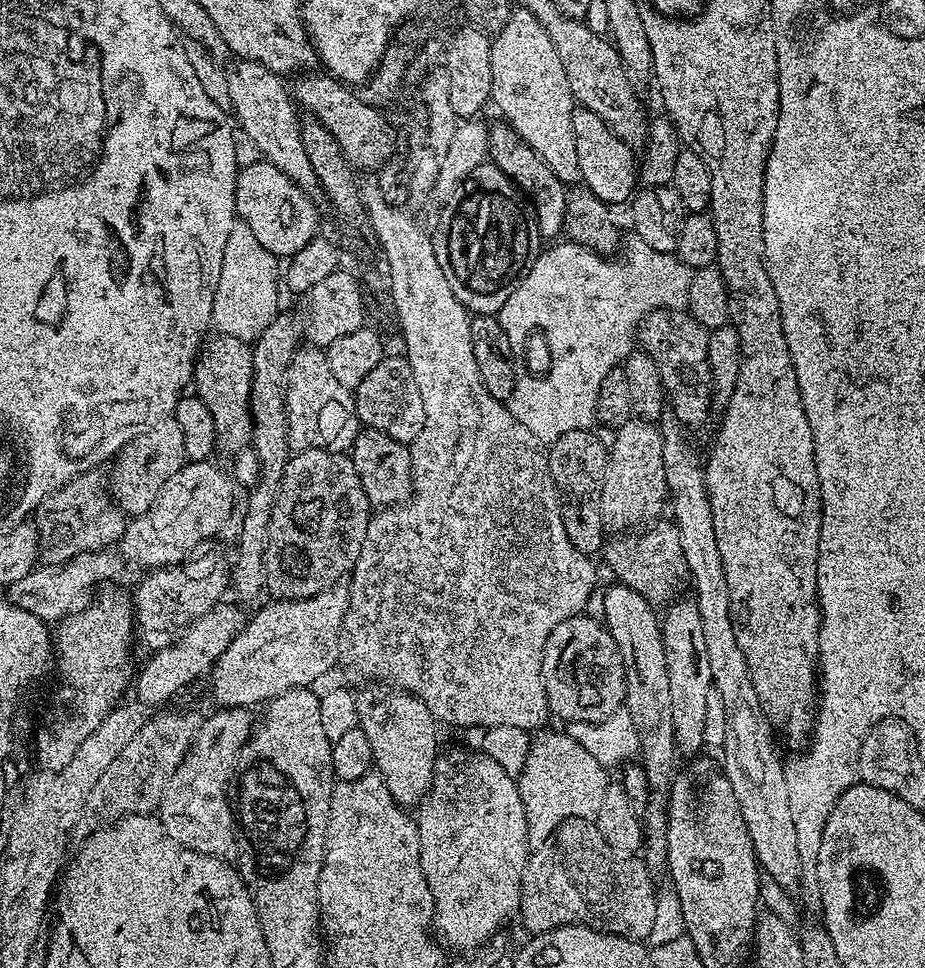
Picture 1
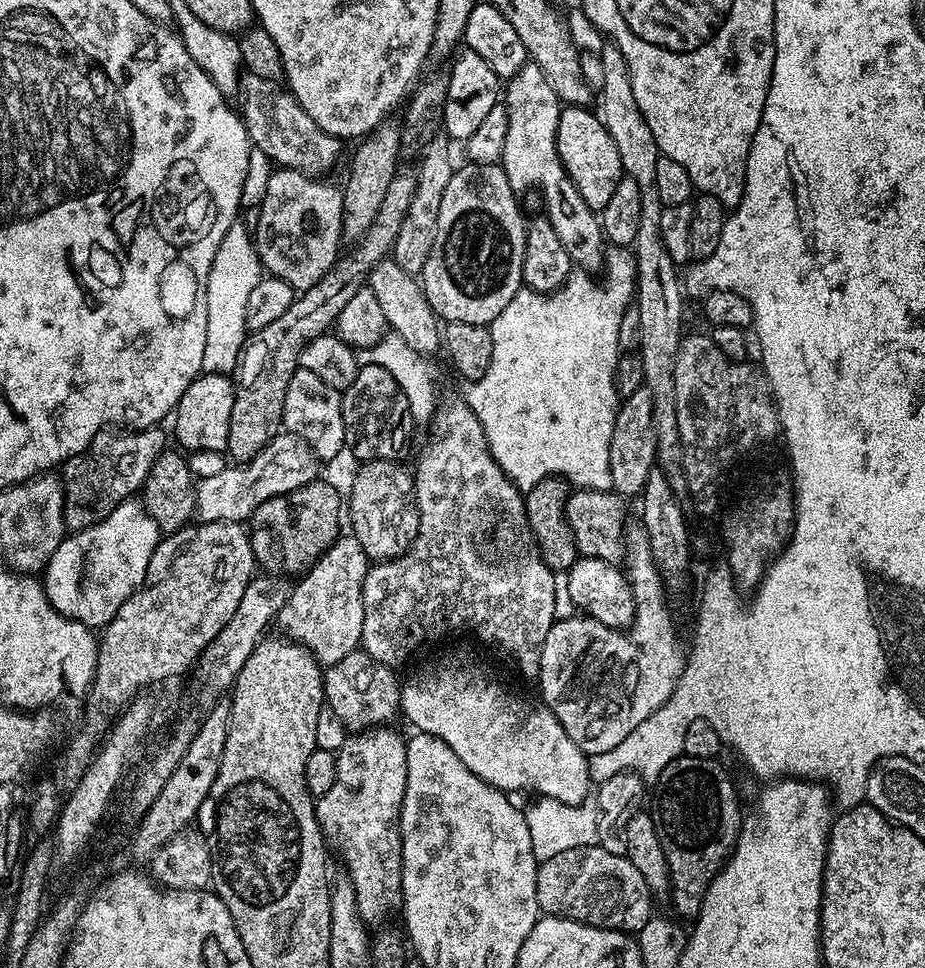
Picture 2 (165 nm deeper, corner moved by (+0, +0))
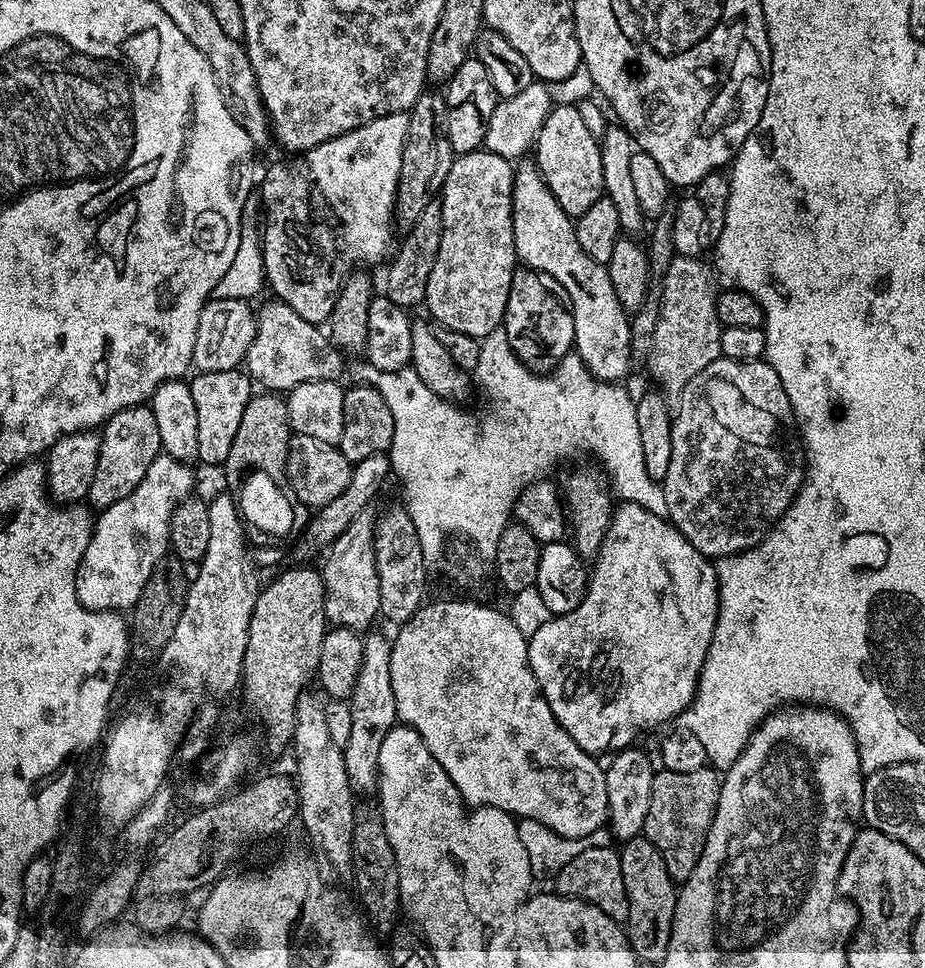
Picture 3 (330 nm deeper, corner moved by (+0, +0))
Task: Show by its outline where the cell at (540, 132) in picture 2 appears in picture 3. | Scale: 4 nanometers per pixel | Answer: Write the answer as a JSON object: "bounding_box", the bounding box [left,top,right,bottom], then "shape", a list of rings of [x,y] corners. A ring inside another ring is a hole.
{"bounding_box":[512,158,632,381],"shape":[[[528,158],[521,159],[514,168],[512,229],[517,261],[525,268],[543,274],[549,281],[557,280],[559,291],[566,300],[568,295],[567,303],[574,318],[575,355],[597,380],[623,381],[620,379],[632,368],[629,313],[618,302],[618,294],[614,294],[607,267],[594,262],[594,258],[578,246],[573,217],[558,206],[558,198],[550,194],[540,171]]]}

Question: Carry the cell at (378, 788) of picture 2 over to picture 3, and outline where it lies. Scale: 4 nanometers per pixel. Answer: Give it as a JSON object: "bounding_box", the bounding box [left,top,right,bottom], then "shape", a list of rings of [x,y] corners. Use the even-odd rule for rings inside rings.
{"bounding_box":[342,632,398,794],"shape":[[[371,632],[367,633],[369,636],[363,637],[362,666],[358,670],[352,695],[347,701],[354,718],[350,722],[350,742],[346,742],[346,746],[342,749],[346,762],[346,778],[350,782],[353,793],[356,794],[377,791],[378,750],[382,750],[382,738],[386,738],[388,731],[398,724],[394,686],[390,686],[392,641],[380,632]]]}

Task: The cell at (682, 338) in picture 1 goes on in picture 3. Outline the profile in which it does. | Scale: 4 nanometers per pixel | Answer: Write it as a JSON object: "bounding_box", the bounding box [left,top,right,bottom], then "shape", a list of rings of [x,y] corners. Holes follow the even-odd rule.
{"bounding_box":[662,358,805,556],"shape":[[[721,358],[690,378],[674,408],[670,470],[662,482],[662,508],[672,525],[703,556],[733,556],[753,548],[784,517],[805,479],[796,416],[778,374],[768,363],[763,359],[738,362]]]}

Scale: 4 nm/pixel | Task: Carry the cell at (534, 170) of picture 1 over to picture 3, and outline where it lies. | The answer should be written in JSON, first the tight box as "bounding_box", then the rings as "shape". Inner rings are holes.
{"bounding_box":[502,266,576,374],"shape":[[[523,266],[517,267],[510,282],[510,294],[502,321],[502,331],[508,335],[512,352],[529,370],[537,374],[551,372],[564,356],[573,351],[576,343],[571,311],[562,303],[561,297],[555,291],[552,293],[547,286],[541,273]]]}

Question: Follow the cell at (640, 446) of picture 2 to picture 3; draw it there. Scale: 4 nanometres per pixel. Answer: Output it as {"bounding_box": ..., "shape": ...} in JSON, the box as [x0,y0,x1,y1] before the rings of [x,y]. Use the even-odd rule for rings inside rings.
{"bounding_box":[646,255,722,402],"shape":[[[675,255],[663,280],[661,312],[658,314],[646,372],[660,383],[657,384],[659,391],[672,402],[679,401],[682,390],[694,374],[706,370],[710,362],[721,359],[722,325],[716,309],[717,277],[713,269],[709,265],[708,269],[704,263],[703,259]]]}

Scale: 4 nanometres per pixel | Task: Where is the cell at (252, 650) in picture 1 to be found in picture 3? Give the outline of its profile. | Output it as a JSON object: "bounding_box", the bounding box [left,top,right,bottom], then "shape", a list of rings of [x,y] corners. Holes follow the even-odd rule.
{"bounding_box":[322,507,380,630],"shape":[[[371,507],[364,508],[362,514],[358,514],[358,518],[354,518],[354,522],[350,522],[350,526],[346,526],[343,534],[327,549],[328,561],[322,567],[322,575],[326,593],[324,611],[329,625],[364,630],[372,619],[380,616],[378,566],[374,558],[378,516],[372,511]]]}

